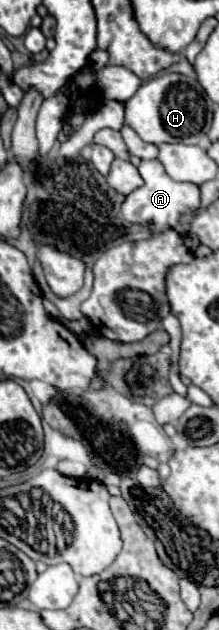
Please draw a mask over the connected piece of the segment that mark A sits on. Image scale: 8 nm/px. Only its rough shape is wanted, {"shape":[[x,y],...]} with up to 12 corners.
{"shape":[[157,159],[121,203],[125,221],[153,233],[201,205],[199,187],[173,181]]}

